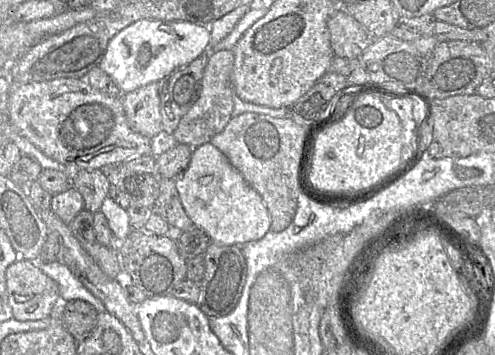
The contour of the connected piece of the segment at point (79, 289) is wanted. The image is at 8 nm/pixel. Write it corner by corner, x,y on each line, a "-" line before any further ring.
38,261
38,267
57,284
61,302
82,300
90,304
98,314
106,311
104,304
83,285
68,266
59,261
51,263

